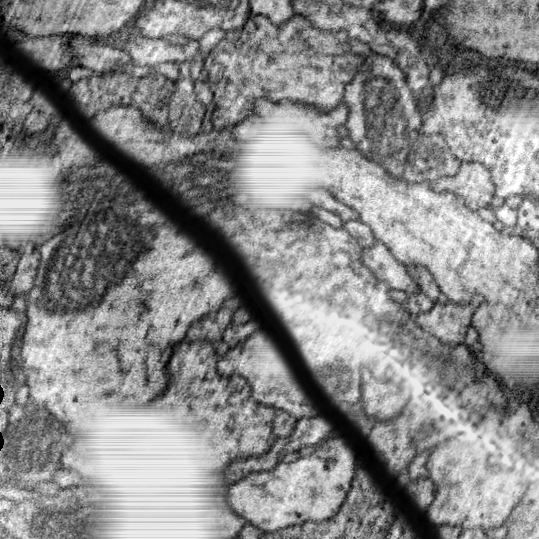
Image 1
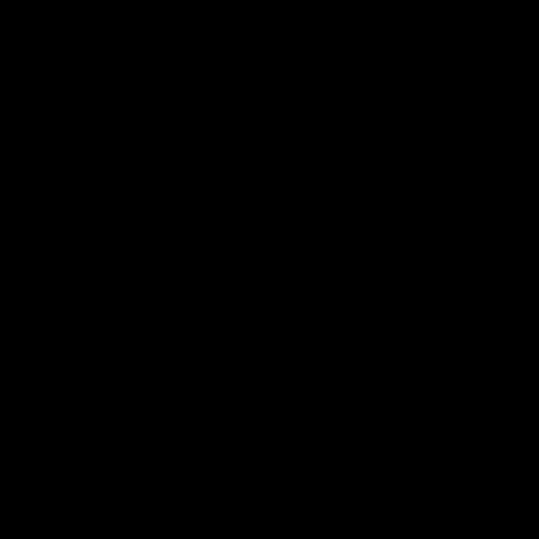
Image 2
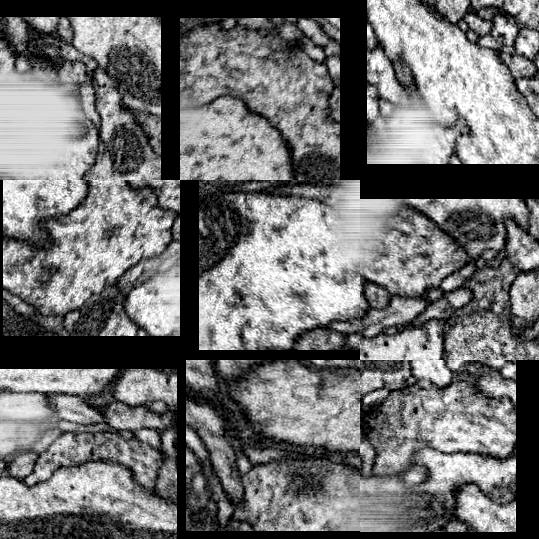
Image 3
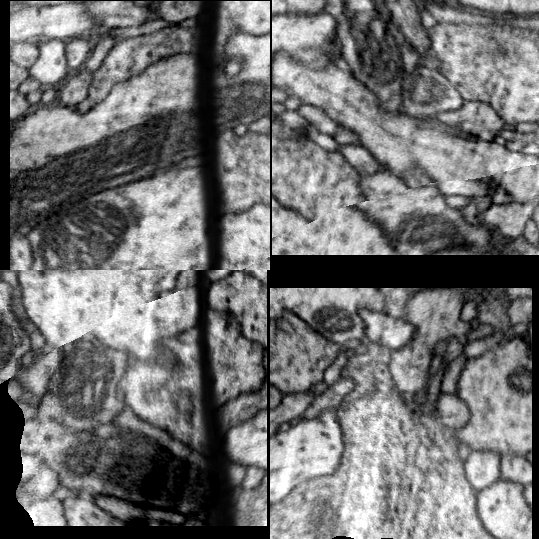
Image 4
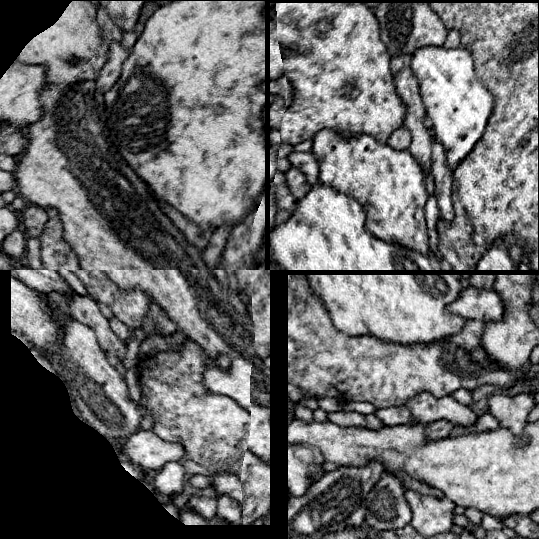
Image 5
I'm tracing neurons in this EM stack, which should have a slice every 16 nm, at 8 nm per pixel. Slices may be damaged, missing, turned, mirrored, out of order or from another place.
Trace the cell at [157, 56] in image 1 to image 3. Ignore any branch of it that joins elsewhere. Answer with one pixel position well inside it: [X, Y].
[118, 416]

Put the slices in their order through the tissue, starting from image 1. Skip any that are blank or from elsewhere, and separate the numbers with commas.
1, 3, 4, 5

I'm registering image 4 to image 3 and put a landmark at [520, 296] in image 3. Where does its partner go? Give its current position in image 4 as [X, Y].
[402, 372]

